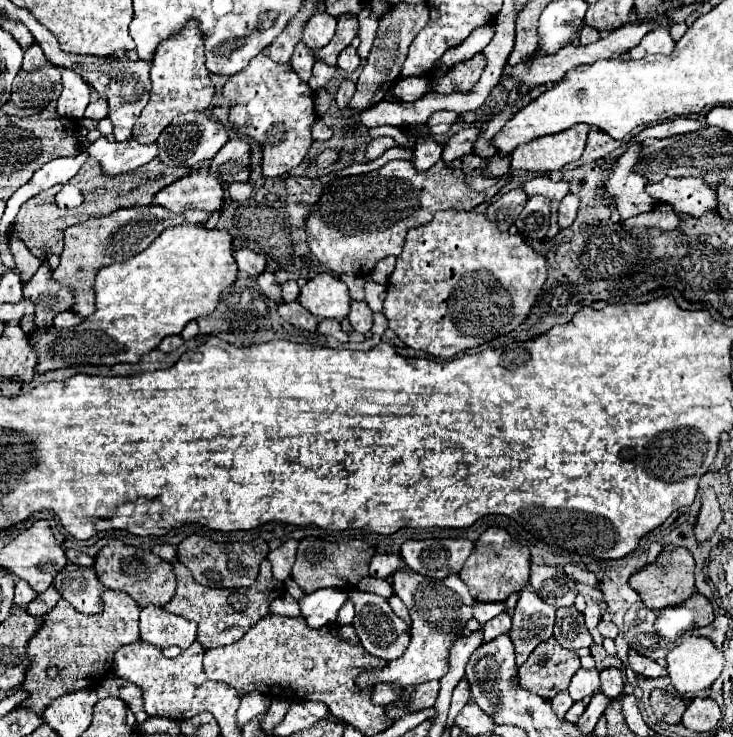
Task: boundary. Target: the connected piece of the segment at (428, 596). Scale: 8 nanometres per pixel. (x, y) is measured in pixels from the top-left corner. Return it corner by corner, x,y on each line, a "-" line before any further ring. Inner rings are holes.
397,570
391,576
391,584
395,594
403,600
403,604
409,610
411,644
401,658
389,662
385,668
359,672
359,676
355,678
355,684
363,690
379,682
393,682
407,688
421,682
443,678
449,670
449,650
453,642
463,636
463,628
467,620
473,618
475,600
471,598
459,574
453,574
453,576
449,574
445,580
437,580
437,578
425,578
413,570

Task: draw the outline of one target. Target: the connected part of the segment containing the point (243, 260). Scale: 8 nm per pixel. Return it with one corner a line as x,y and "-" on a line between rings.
237,250
235,252
235,260
237,260
237,266
241,272
249,274
251,278
257,278
263,270
265,270
265,258
251,252
251,250

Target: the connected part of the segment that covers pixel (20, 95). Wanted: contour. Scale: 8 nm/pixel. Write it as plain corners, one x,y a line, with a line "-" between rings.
37,44
25,50
23,66
13,82
13,92
11,92
11,104
17,108
45,108
51,102
57,102
61,94
61,72
57,66
53,66
41,52

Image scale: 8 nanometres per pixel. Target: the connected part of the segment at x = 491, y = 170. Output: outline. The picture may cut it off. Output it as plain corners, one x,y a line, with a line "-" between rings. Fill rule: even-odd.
495,154
493,158
487,160
487,166
483,170
483,176
485,178
499,178
499,176
505,176
509,172
509,154
501,156
501,154

